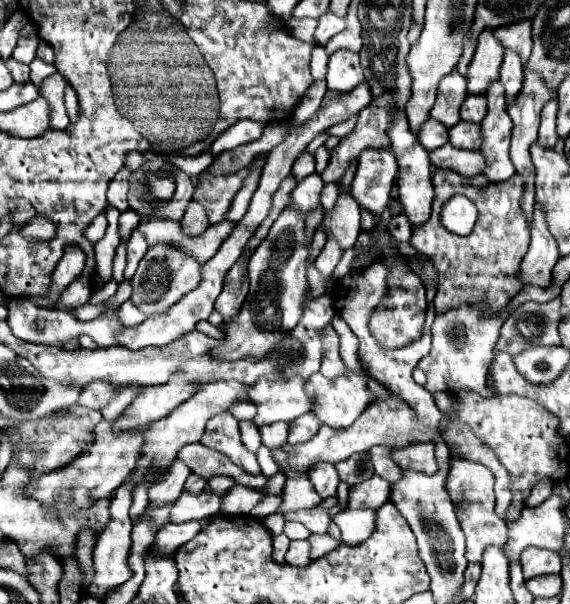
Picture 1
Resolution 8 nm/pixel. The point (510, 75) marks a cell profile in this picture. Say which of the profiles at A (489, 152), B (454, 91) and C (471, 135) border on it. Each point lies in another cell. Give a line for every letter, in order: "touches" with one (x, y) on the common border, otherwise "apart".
A: touches (504, 91)
B: apart
C: apart

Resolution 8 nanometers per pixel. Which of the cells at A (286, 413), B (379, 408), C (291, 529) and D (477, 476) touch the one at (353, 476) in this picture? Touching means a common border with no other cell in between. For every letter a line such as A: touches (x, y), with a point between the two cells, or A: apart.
A: apart
B: touches (351, 455)
C: apart
D: apart

